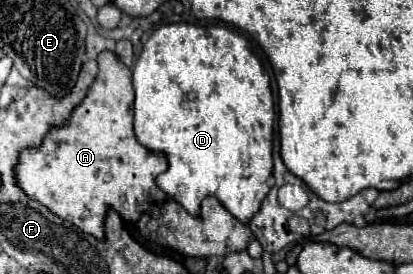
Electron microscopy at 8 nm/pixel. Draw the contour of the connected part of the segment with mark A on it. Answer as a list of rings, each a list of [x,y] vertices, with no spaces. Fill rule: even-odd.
[[[103,51],[97,57],[99,73],[95,83],[89,87],[85,101],[73,111],[71,123],[65,127],[53,127],[45,137],[39,149],[29,149],[23,153],[17,165],[17,179],[21,189],[35,201],[49,207],[57,217],[69,219],[81,231],[103,237],[103,217],[105,209],[113,207],[125,221],[133,221],[139,233],[145,237],[161,237],[161,245],[167,245],[179,251],[185,257],[209,257],[209,255],[229,255],[247,247],[251,239],[249,227],[237,221],[225,207],[215,199],[207,197],[201,205],[201,215],[189,215],[181,205],[169,199],[155,183],[157,175],[167,169],[167,159],[161,153],[153,153],[143,147],[133,133],[133,87],[131,87],[131,69],[125,67],[115,53]]]

